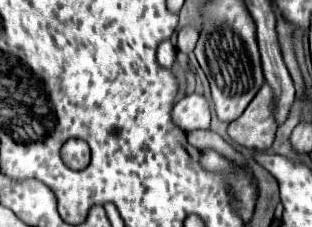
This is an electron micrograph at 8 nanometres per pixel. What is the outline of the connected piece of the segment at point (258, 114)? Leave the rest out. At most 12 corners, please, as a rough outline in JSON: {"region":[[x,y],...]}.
{"region":[[265,82],[229,124],[233,142],[263,152],[275,130],[275,94]]}

